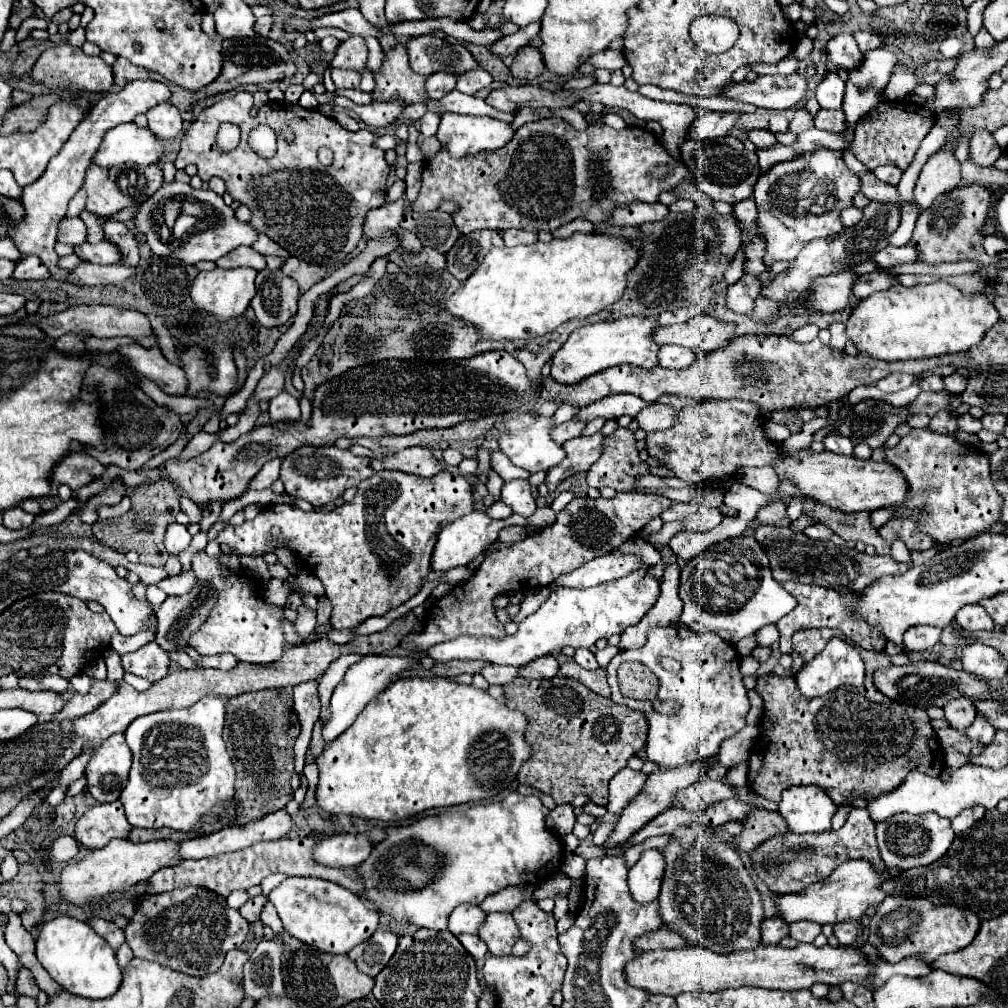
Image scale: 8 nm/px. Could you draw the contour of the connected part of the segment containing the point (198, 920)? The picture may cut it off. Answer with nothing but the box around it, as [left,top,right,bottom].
[125,886,249,978]

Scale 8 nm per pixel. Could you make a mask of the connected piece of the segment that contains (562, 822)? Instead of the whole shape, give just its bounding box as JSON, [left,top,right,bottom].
[545,804,575,838]

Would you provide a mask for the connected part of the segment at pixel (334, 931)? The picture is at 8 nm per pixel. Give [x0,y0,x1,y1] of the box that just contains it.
[269,878,379,954]

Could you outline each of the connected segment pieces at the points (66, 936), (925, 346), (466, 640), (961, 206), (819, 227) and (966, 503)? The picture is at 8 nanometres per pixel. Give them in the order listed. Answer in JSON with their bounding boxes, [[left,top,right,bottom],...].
[[35,916,123,1000],[845,282,999,360],[429,566,659,668],[909,184,1001,266],[753,148,861,268],[885,426,1001,546]]

